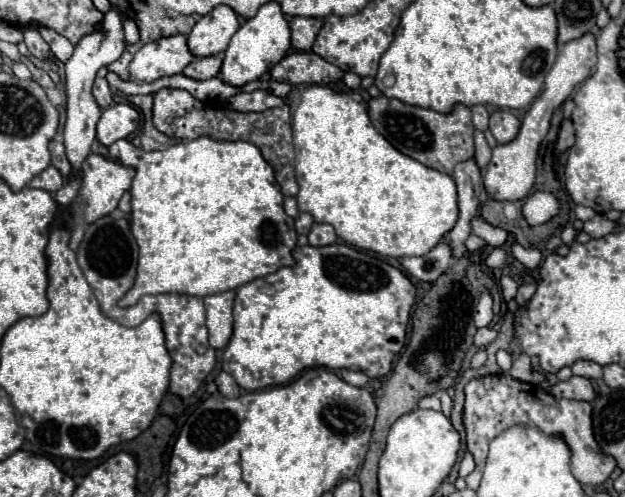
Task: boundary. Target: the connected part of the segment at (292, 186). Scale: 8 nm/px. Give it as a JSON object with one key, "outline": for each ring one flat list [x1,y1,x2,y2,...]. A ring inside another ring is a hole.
{"outline":[[160,89,154,95,154,109,152,111,154,111,152,113,154,127,170,137,176,137,176,139,196,139,198,135,206,135,216,141,238,141,240,139,240,141,254,143,262,151,262,157,272,165,276,181,282,189,282,195,294,197,298,193,298,183,294,179,294,137,292,137,292,127,290,127,290,107,288,105,282,105,276,109,266,109,262,113,236,113,236,111,228,111,222,107,210,107,210,105,194,99,188,91,182,91,182,89]]}

